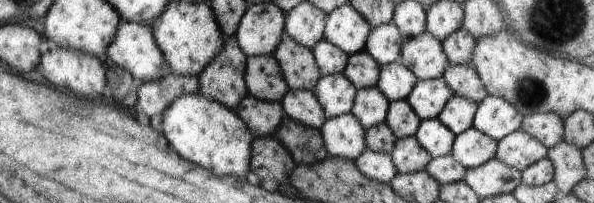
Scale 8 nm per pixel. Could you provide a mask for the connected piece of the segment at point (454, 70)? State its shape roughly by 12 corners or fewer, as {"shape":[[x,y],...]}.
{"shape":[[450,63],[443,78],[453,94],[476,104],[488,94],[471,63]]}

